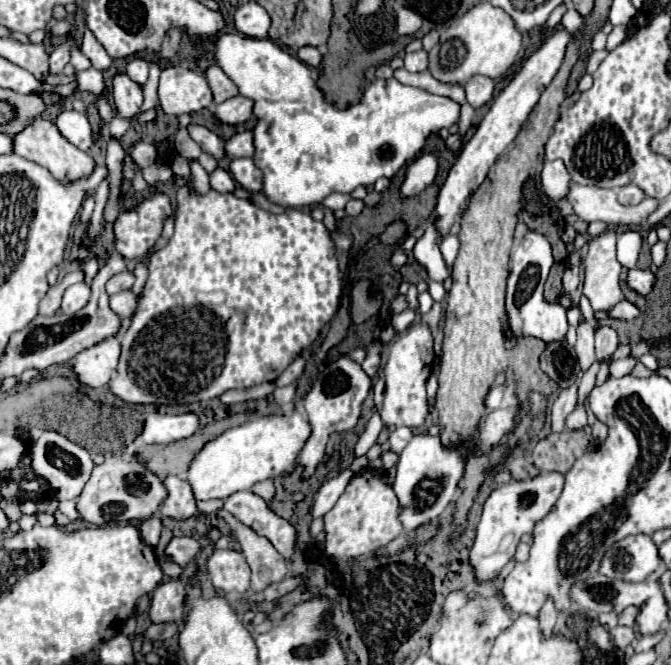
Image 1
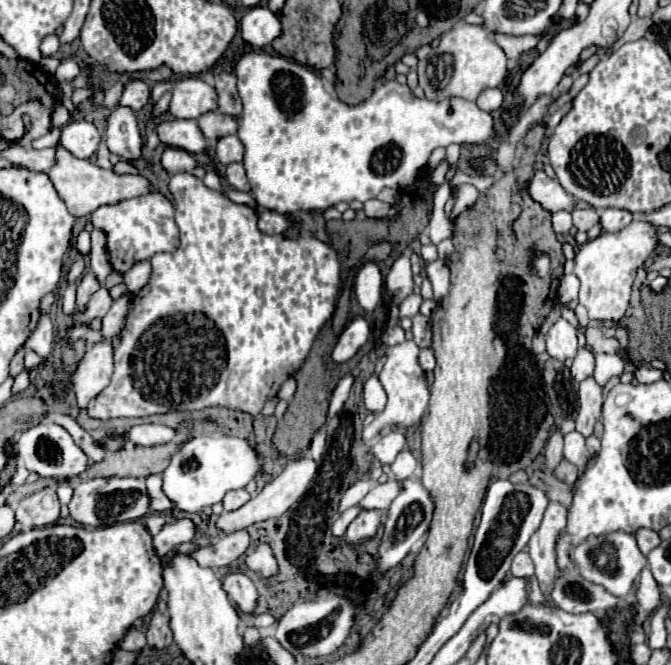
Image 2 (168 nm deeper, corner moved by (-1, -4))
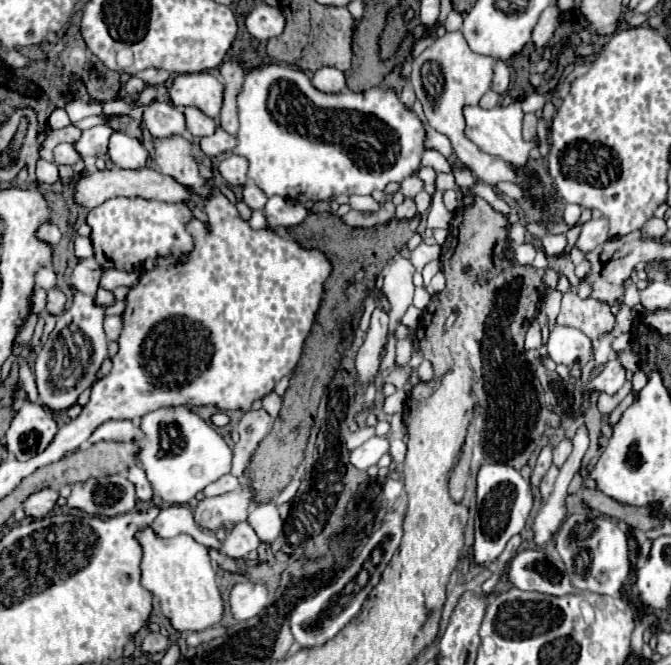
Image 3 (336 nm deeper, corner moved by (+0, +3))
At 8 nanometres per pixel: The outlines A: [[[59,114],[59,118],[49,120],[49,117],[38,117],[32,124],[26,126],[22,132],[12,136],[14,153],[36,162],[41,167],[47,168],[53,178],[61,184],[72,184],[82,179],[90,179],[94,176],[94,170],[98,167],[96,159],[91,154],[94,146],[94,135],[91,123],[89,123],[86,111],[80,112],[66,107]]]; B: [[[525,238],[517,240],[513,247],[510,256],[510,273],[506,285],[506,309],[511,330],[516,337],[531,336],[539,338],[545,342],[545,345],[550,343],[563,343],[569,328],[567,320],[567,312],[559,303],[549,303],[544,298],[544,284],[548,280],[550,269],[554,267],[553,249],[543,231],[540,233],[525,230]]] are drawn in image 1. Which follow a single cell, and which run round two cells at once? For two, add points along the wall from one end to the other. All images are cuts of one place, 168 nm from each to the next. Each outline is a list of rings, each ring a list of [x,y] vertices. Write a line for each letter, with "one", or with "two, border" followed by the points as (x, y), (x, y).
A: two, border (54, 120), (56, 128), (65, 138), (77, 147), (90, 152)
B: one

